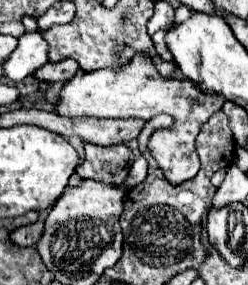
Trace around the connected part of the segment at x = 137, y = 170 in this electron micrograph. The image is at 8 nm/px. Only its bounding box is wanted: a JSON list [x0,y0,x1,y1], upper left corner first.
[120,158,148,190]

